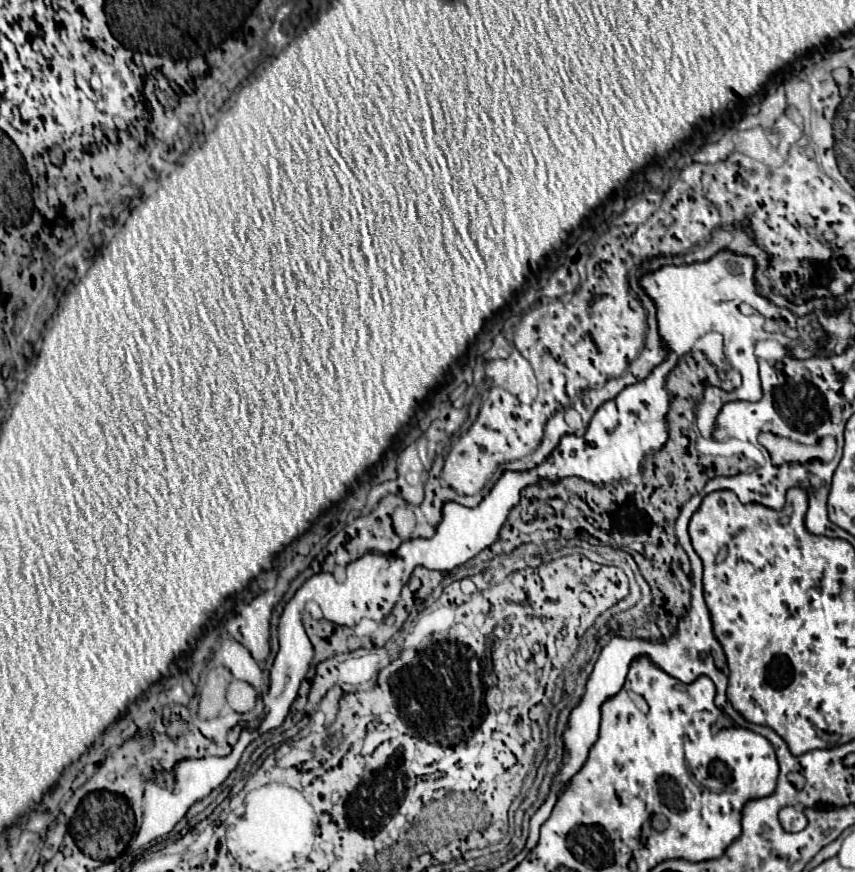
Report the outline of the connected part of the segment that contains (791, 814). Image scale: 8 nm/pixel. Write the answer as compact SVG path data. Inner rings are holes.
M783 807L779 811L779 821L781 821L783 829L789 833L797 833L797 831L803 831L807 827L807 817L797 807Z

